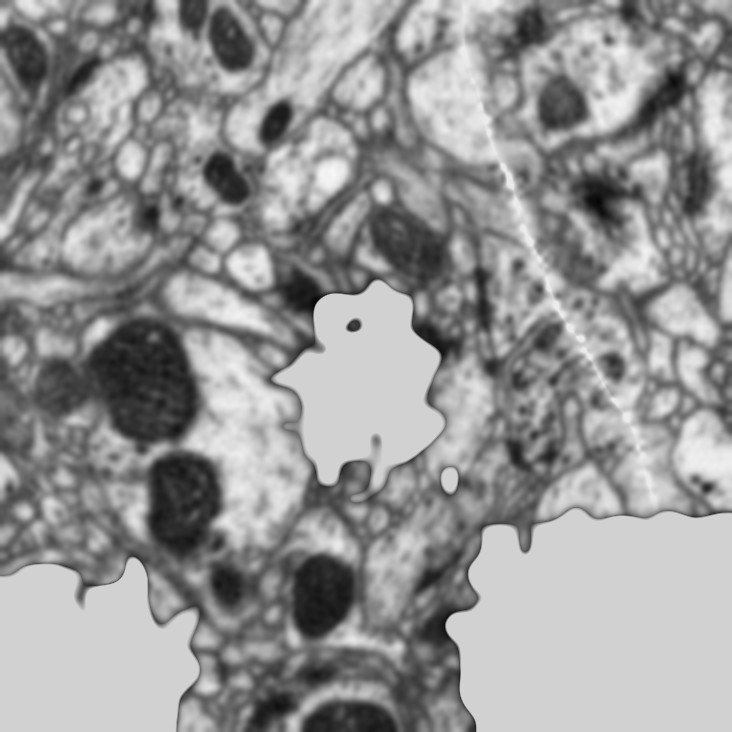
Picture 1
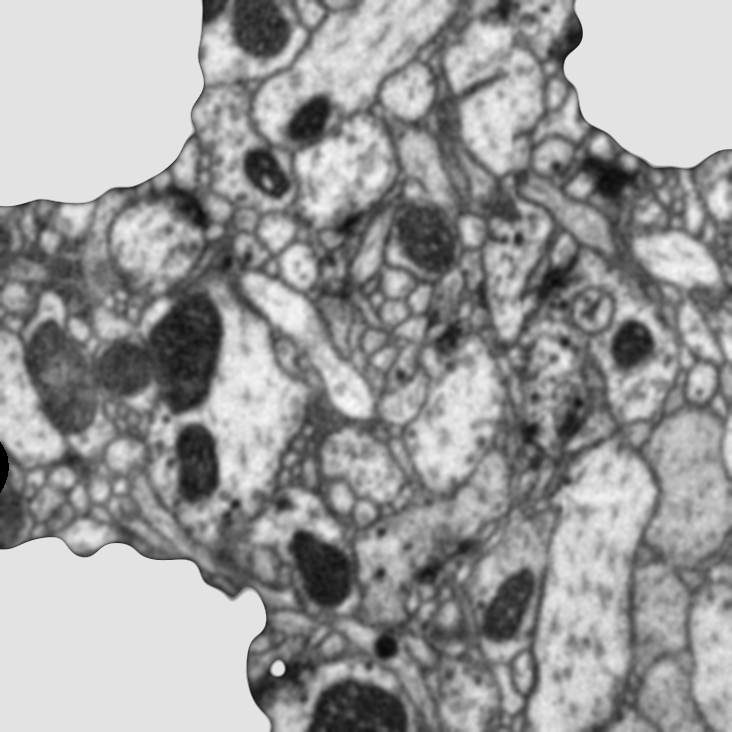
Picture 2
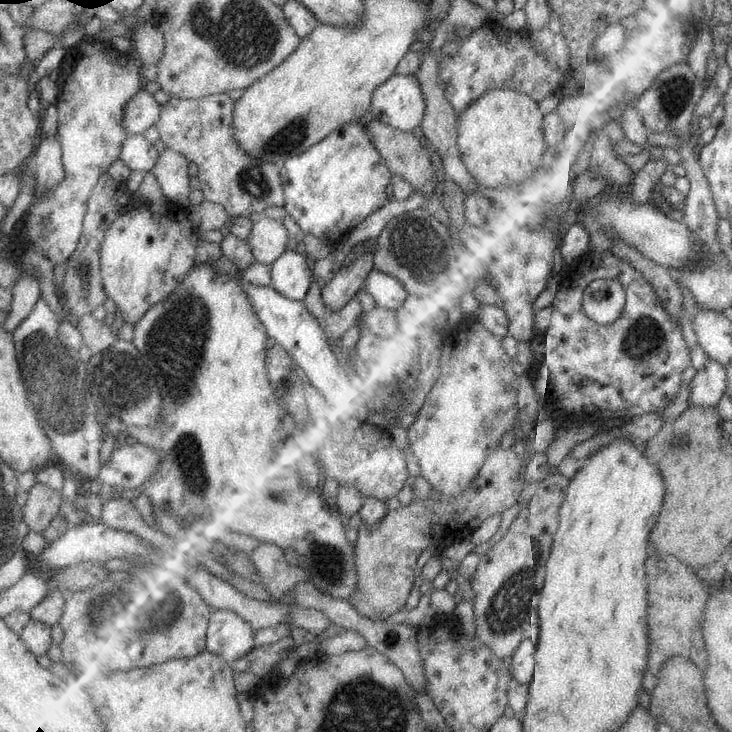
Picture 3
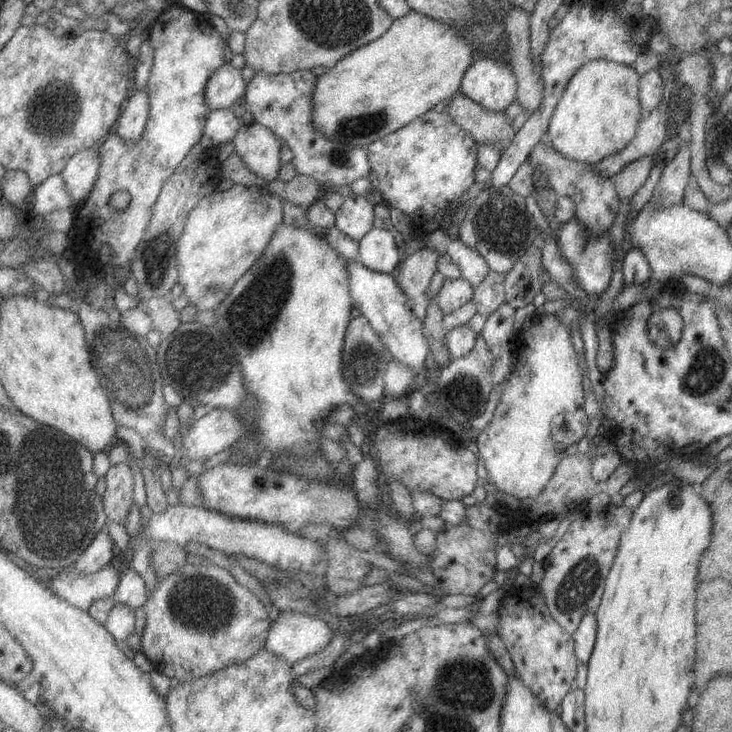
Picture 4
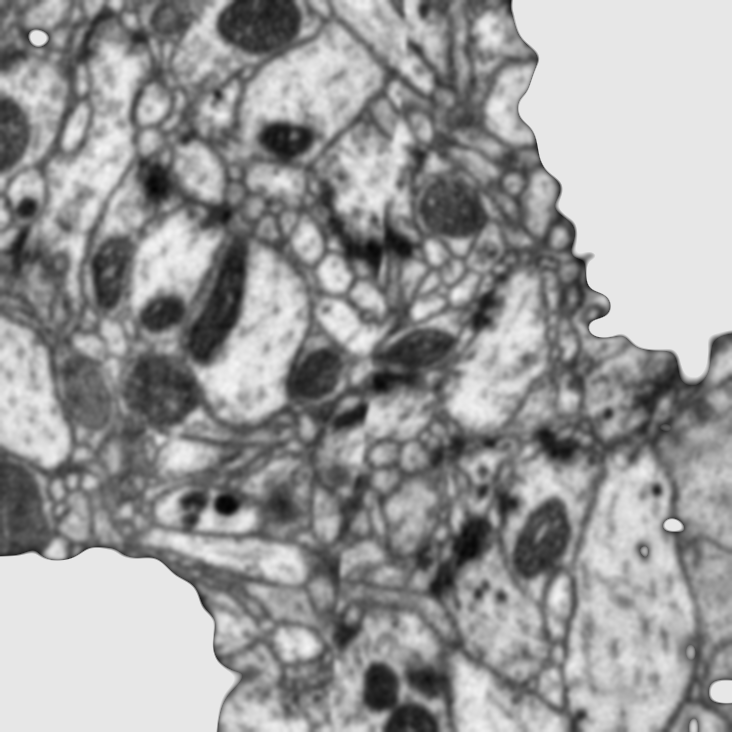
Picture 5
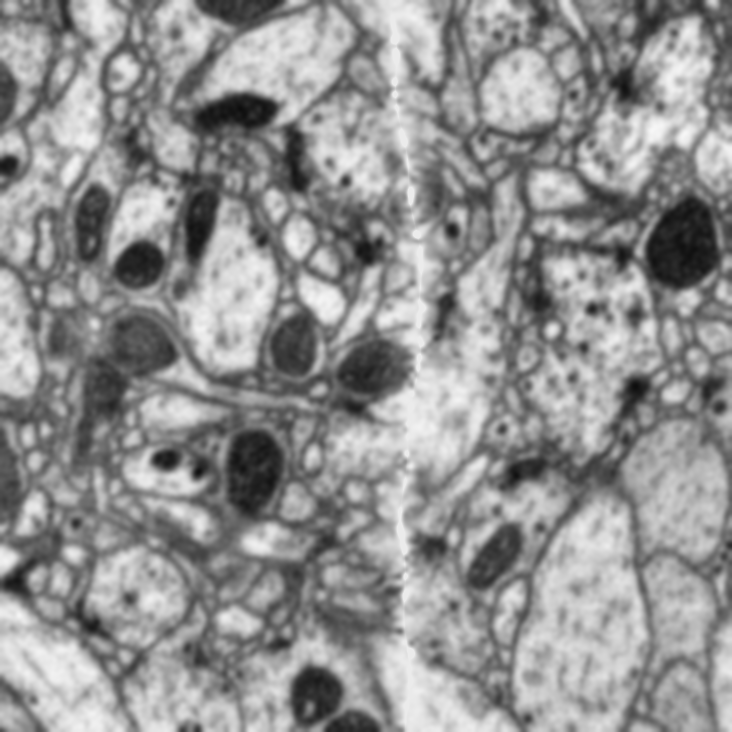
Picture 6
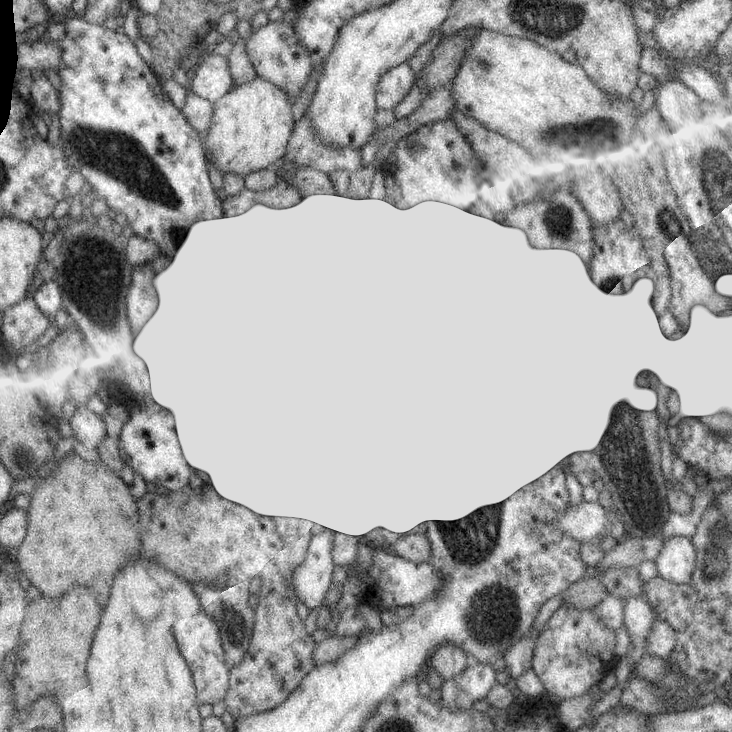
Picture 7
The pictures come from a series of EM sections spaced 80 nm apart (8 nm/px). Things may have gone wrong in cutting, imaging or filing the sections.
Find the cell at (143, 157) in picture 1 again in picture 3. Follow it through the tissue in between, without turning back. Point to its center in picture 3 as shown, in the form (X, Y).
(141, 155)

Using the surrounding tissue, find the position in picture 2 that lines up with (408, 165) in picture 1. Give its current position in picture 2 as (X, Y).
(443, 170)

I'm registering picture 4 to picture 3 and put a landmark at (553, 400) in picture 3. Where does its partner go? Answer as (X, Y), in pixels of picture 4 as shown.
(615, 434)

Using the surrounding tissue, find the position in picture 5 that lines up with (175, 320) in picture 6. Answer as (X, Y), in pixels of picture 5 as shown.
(198, 367)

